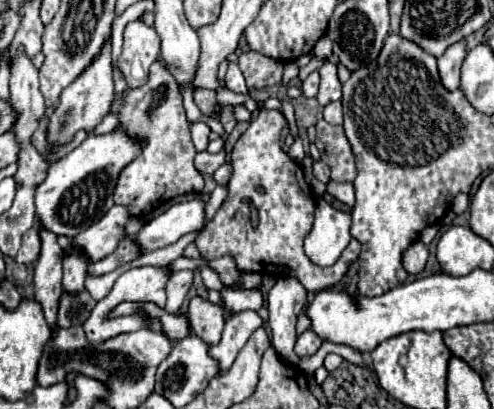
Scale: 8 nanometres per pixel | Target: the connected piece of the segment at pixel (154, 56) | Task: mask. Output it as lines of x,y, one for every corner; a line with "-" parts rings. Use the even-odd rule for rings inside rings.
142,20
128,22
124,30
124,50
118,66
126,76
128,88
138,88
146,82
148,70
160,56
160,36

